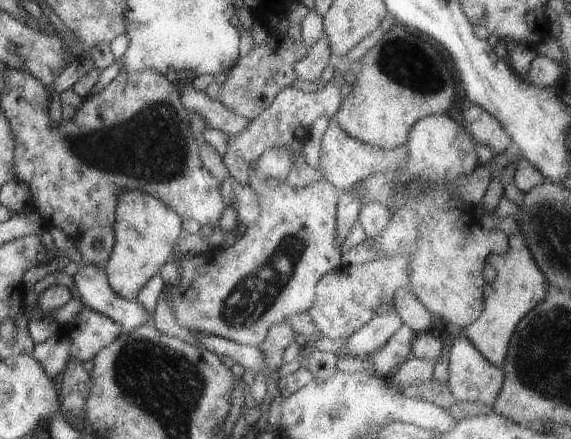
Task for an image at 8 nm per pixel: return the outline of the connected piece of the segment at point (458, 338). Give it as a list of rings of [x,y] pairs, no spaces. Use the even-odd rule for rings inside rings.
[[[464,334],[456,335],[449,342],[447,350],[447,380],[446,389],[456,398],[457,401],[473,402],[474,404],[483,404],[491,411],[496,401],[497,393],[502,385],[502,368],[493,366],[487,362],[473,348]]]

